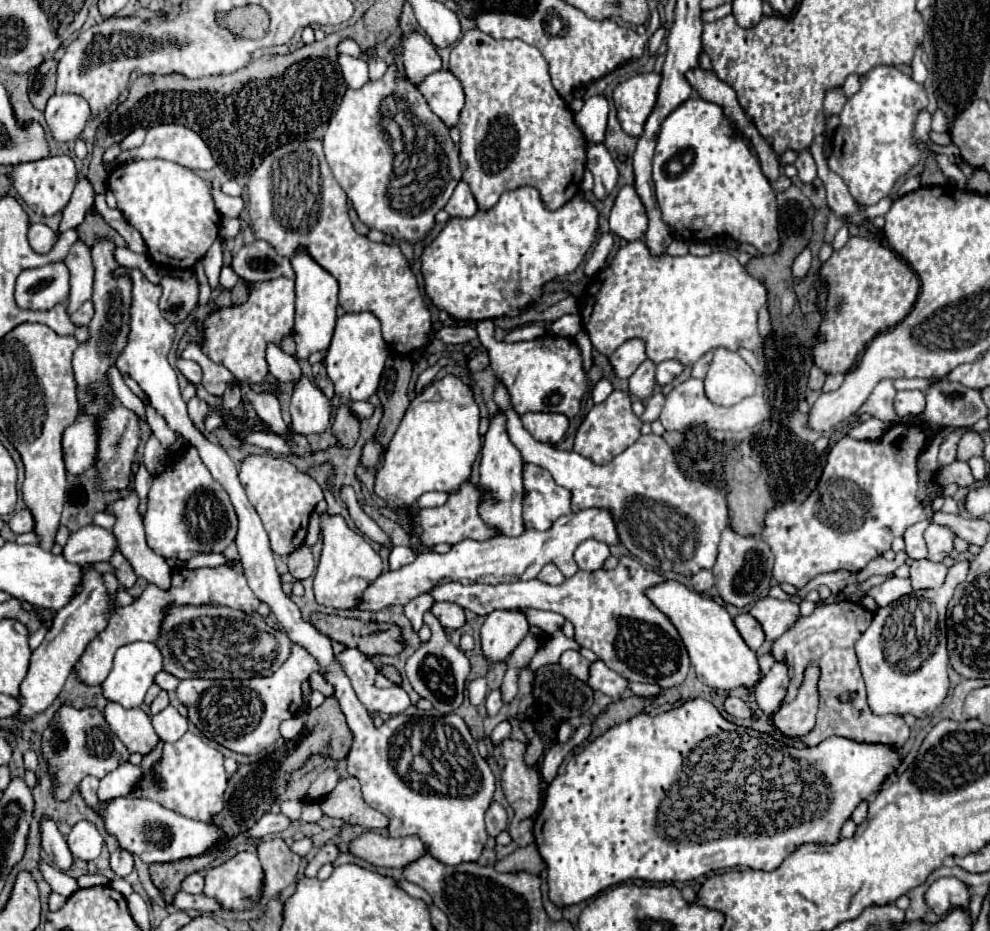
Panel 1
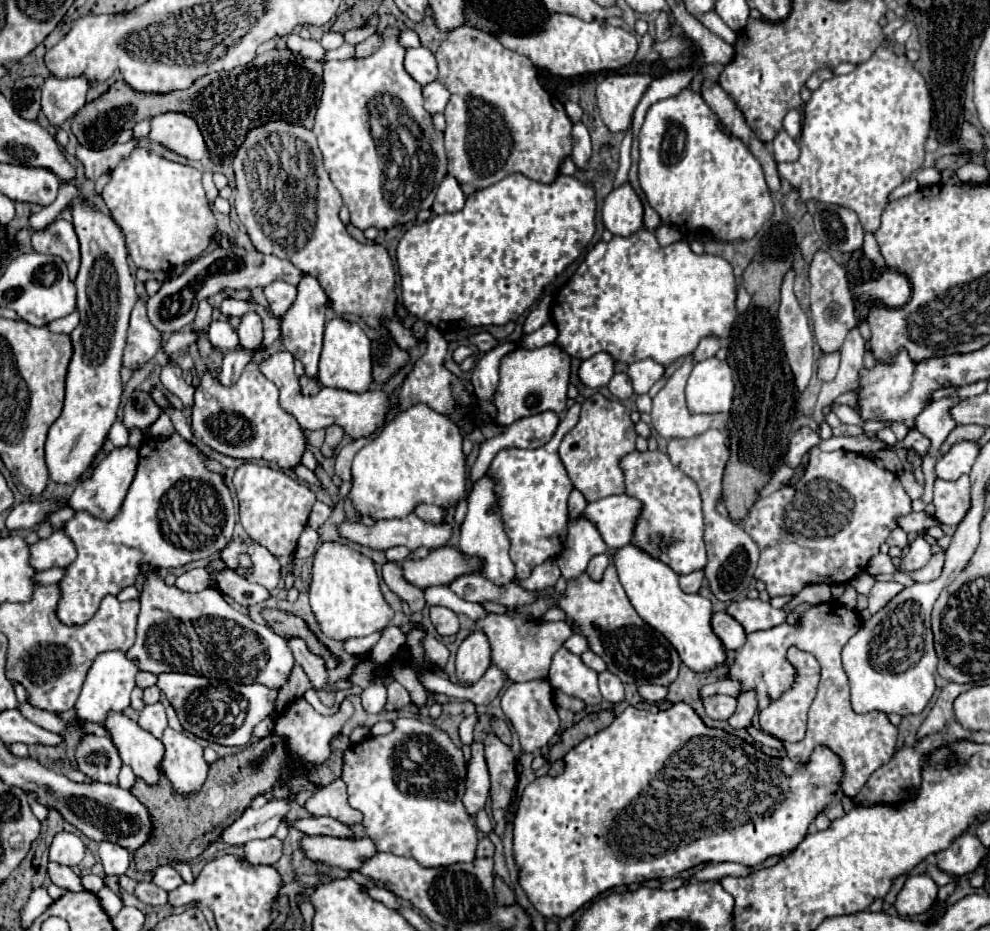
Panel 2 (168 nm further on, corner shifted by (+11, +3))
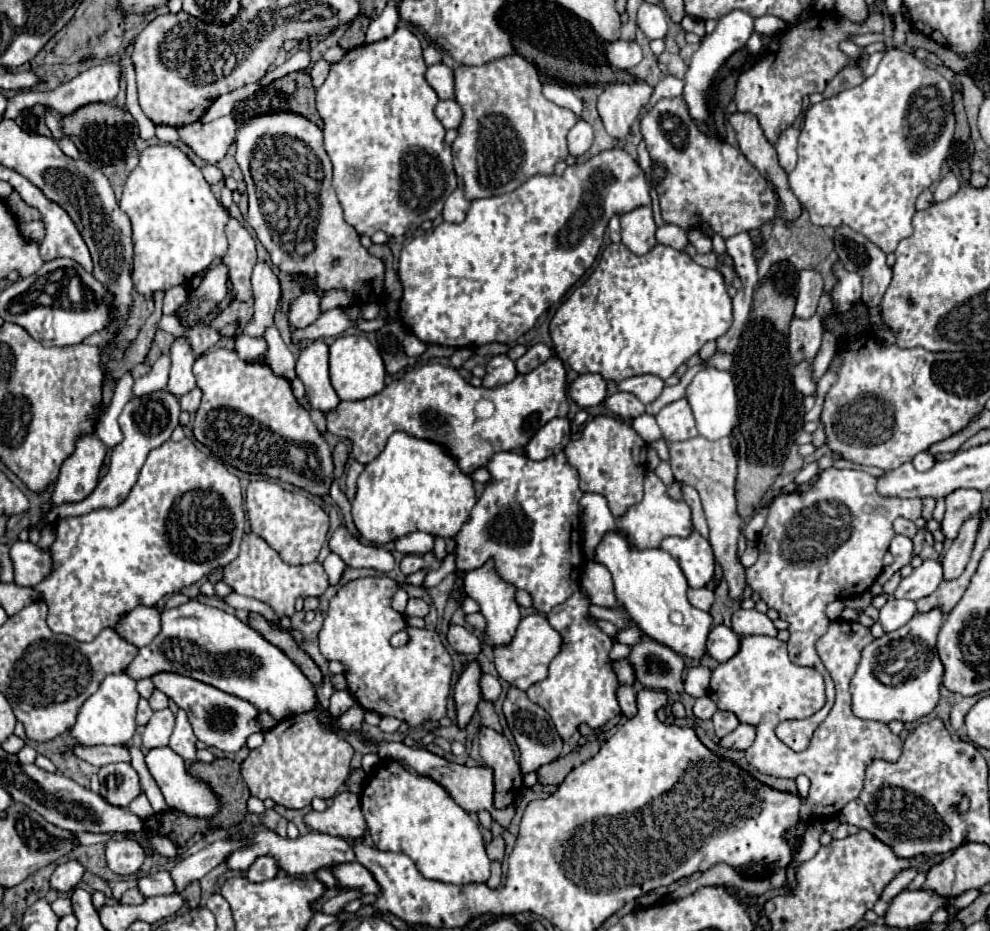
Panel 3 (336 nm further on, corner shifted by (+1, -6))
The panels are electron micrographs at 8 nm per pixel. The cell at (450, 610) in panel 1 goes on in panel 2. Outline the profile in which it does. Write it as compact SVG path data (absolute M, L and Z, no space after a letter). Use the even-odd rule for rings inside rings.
M433 605L429 615L439 635L455 635L459 631L459 619L455 611L441 607L441 605Z

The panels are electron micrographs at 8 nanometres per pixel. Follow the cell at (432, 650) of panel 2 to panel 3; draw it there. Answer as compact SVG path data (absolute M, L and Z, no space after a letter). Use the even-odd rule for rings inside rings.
M387 576L361 578L361 580L353 580L347 586L343 586L329 604L329 612L327 612L323 628L319 632L319 648L327 660L339 660L345 666L347 690L355 696L357 704L361 708L375 712L379 716L393 716L393 718L409 724L411 728L419 728L427 722L439 722L445 716L447 696L449 696L449 688L451 688L453 660L435 630L411 628L407 631L409 641L403 648L393 648L389 644L389 640L395 632L407 628L405 616L391 608L391 598L395 592L397 592L397 582Z

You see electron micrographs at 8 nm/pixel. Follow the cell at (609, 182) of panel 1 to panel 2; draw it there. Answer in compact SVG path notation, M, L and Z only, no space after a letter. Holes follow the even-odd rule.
M575 123L575 125L573 125L571 139L573 139L573 153L571 153L573 163L575 163L579 169L587 169L589 159L591 159L591 153L593 153L593 145L591 145L587 127L585 127L583 123Z

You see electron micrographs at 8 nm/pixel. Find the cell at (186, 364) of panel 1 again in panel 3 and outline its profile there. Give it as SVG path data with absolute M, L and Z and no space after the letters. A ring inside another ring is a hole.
M197 388L189 390L185 396L179 398L179 402L181 402L181 410L195 414L197 408L199 408L199 402L201 402L201 390L197 390Z

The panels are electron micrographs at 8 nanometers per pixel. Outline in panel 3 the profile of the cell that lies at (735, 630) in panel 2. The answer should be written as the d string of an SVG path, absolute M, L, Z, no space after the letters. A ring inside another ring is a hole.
M715 626L707 638L707 654L717 662L727 662L739 650L739 636L727 626Z

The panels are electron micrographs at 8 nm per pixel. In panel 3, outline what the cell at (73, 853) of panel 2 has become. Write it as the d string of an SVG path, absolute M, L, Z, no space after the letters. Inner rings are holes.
M71 860L71 862L65 862L65 864L59 864L55 868L55 872L51 874L51 890L59 892L59 894L65 894L65 892L71 892L79 882L81 882L81 876L83 876L85 868L77 862L77 860Z

